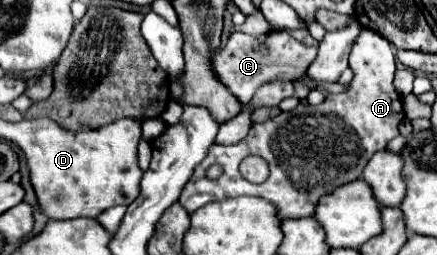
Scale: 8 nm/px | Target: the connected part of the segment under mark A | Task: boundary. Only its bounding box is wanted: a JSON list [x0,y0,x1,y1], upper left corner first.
[179,29,405,219]

